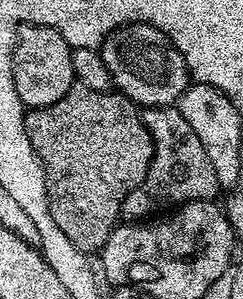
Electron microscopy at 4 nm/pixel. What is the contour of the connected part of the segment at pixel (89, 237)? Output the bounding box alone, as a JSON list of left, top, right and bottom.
[23,85,153,252]

